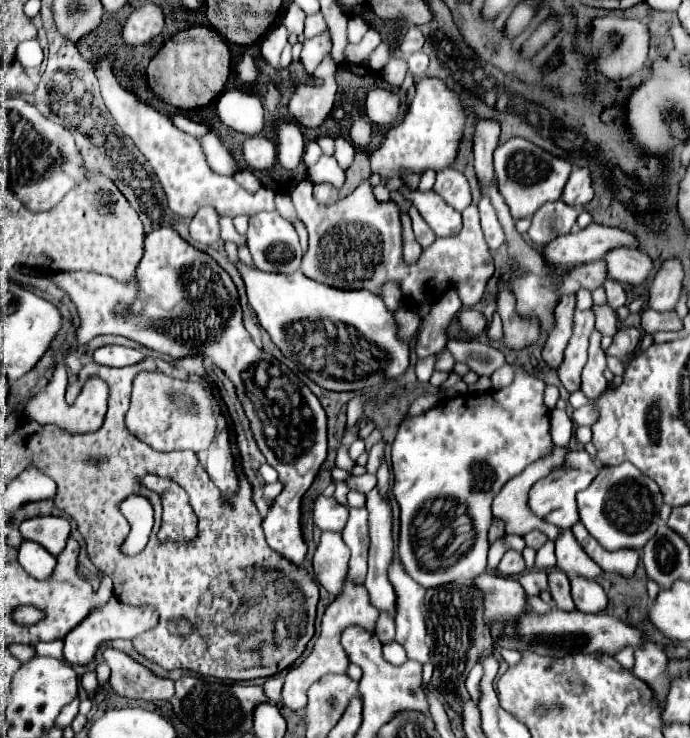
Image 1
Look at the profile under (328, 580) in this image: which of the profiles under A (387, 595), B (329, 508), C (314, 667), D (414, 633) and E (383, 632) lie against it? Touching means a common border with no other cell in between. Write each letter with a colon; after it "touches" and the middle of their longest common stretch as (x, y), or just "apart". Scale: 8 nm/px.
A: apart
B: touches (332, 532)
C: touches (341, 590)
D: apart
E: apart

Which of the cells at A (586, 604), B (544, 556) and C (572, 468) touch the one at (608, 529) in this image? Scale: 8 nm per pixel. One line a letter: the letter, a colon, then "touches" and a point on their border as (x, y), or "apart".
A: apart
B: apart
C: touches (582, 490)

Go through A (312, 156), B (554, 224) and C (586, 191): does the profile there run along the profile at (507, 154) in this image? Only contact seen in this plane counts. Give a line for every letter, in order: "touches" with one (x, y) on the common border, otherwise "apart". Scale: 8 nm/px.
A: apart
B: touches (543, 204)
C: touches (566, 182)

